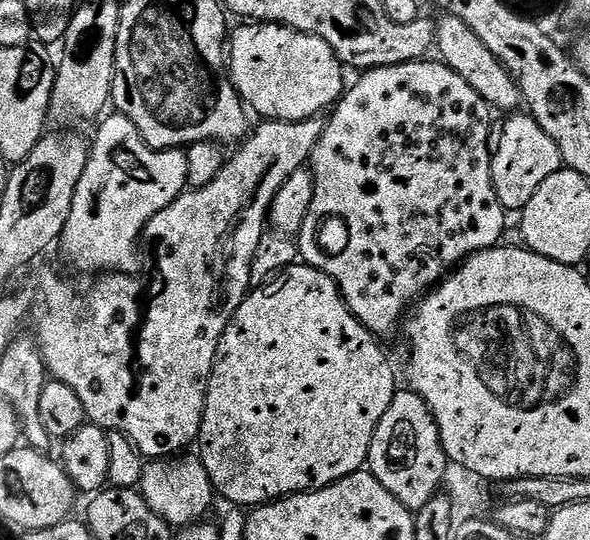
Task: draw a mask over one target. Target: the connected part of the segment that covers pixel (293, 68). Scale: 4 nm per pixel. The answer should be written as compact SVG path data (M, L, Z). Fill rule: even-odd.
M244 23L241 29L230 33L230 52L227 54L228 72L238 95L245 106L257 118L270 121L311 121L321 116L320 112L331 110L346 92L345 66L340 64L336 53L320 37L312 33L300 33L286 25L275 23Z

